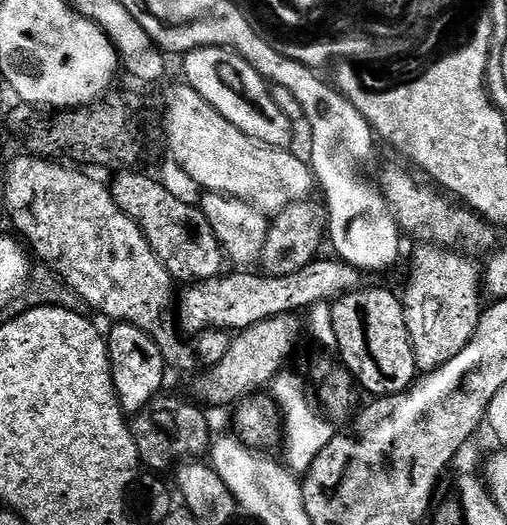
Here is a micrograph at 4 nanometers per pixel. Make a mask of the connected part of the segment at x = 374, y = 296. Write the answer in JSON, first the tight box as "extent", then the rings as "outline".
{"extent":[349,289,418,397],"outline":[[[363,289],[349,292],[349,301],[360,308],[370,355],[385,374],[385,377],[374,377],[366,393],[379,397],[404,392],[416,381],[418,368],[415,365],[413,345],[406,329],[402,300],[398,293],[394,294],[388,289]]]}

